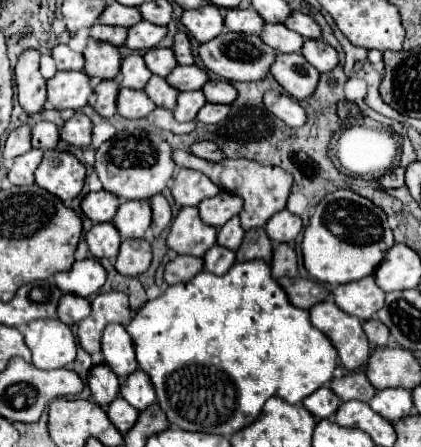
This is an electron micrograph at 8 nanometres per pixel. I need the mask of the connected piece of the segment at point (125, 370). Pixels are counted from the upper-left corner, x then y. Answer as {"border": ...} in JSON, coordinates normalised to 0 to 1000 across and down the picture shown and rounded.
{"border":[[[261,725],[247,747],[242,747],[242,792],[247,792],[247,814],[280,841],[299,846],[309,841],[323,823],[323,796],[318,796],[318,770],[290,725]]]}

